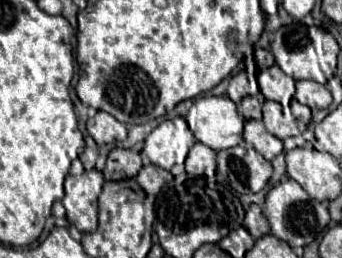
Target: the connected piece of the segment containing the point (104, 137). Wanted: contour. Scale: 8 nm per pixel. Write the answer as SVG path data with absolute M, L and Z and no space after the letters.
M97 112L93 118L87 120L87 132L89 136L99 144L115 144L123 142L127 138L127 128L117 118L113 118L107 112Z

